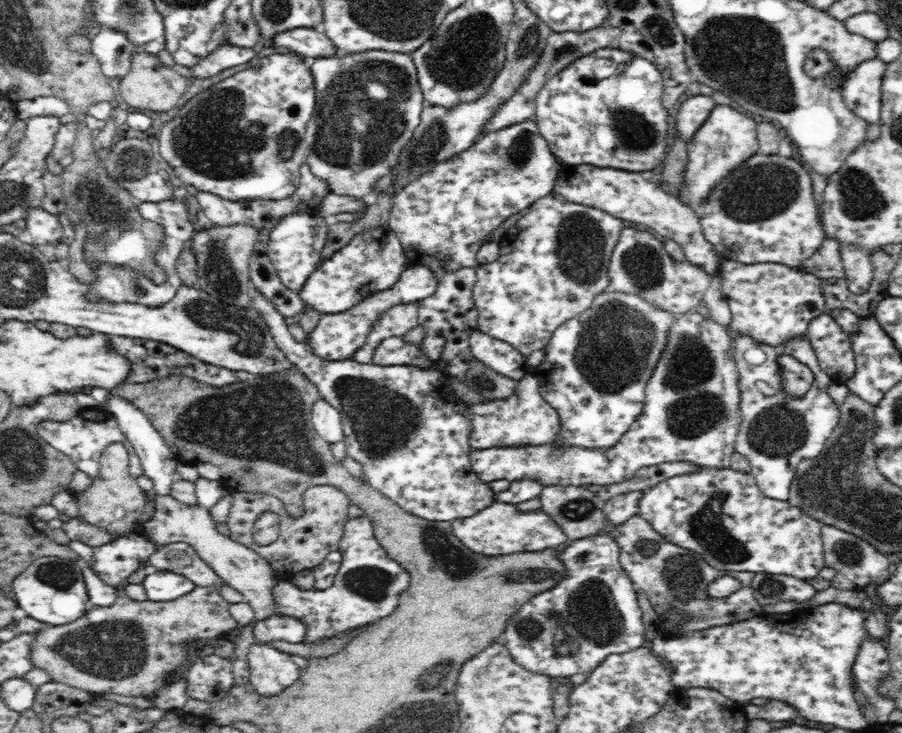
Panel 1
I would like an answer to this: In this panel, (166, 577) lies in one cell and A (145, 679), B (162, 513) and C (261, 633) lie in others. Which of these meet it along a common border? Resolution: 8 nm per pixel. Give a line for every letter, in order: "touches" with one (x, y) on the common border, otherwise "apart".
A: touches (172, 599)
B: apart
C: apart

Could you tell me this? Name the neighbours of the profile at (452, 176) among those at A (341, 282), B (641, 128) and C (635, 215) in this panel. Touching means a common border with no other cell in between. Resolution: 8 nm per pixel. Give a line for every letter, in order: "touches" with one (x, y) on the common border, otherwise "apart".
A: touches (400, 242)
B: touches (544, 138)
C: touches (556, 178)

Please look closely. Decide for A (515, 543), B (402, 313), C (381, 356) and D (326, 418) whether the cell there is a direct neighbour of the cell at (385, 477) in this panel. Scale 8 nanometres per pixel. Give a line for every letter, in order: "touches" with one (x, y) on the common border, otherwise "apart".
A: touches (475, 514)
B: touches (361, 363)
C: touches (403, 364)
D: touches (338, 412)

